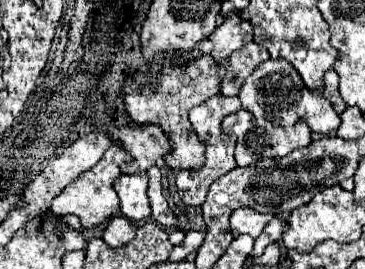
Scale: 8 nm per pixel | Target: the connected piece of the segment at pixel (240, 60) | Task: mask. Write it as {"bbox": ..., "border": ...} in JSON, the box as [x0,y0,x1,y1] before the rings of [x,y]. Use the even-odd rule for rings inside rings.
{"bbox":[221,43,271,97],"border":[[[249,43],[247,47],[235,51],[235,55],[229,57],[229,65],[227,65],[227,75],[223,79],[223,87],[221,87],[221,95],[227,97],[237,97],[241,85],[245,83],[245,79],[251,75],[251,71],[255,71],[255,67],[263,61],[271,59],[269,51],[263,45],[257,43]]]}

